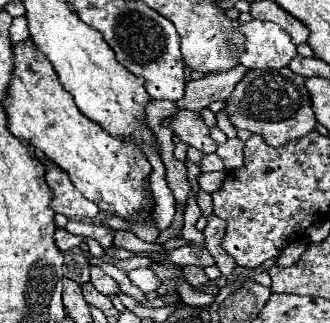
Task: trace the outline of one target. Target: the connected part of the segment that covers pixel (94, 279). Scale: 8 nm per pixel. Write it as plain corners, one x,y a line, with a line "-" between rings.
90,266
90,282
94,284
94,288
102,294
118,294
120,288
116,284
116,280
112,280
100,266

